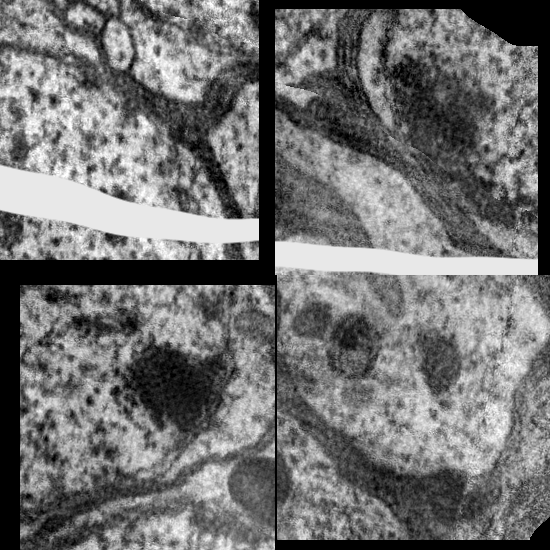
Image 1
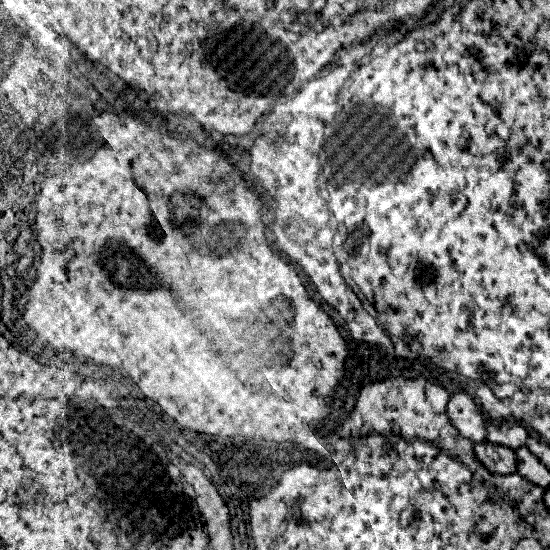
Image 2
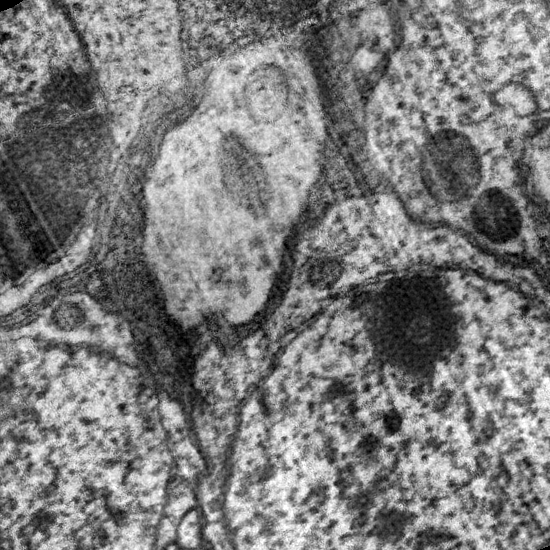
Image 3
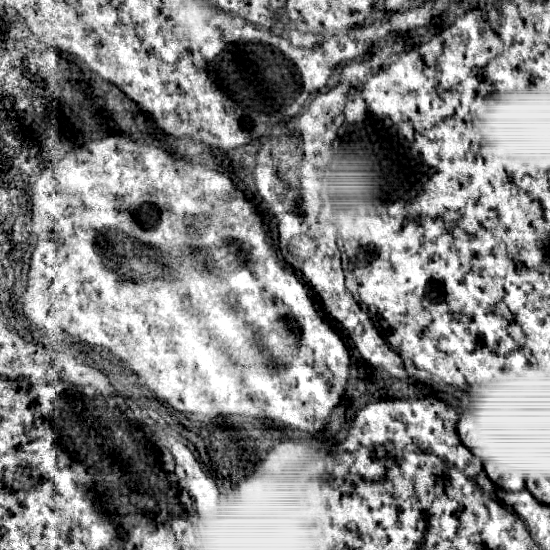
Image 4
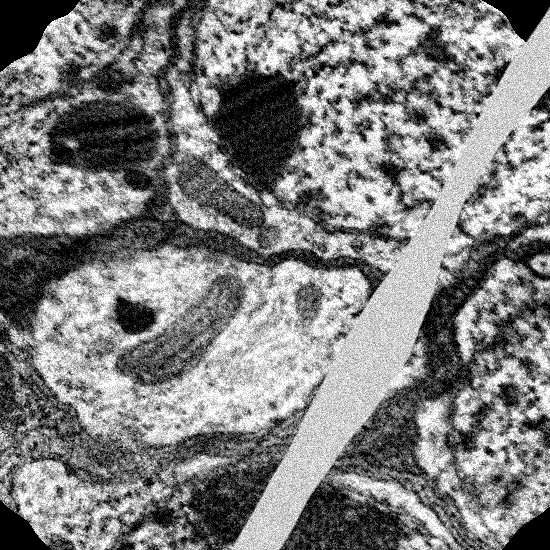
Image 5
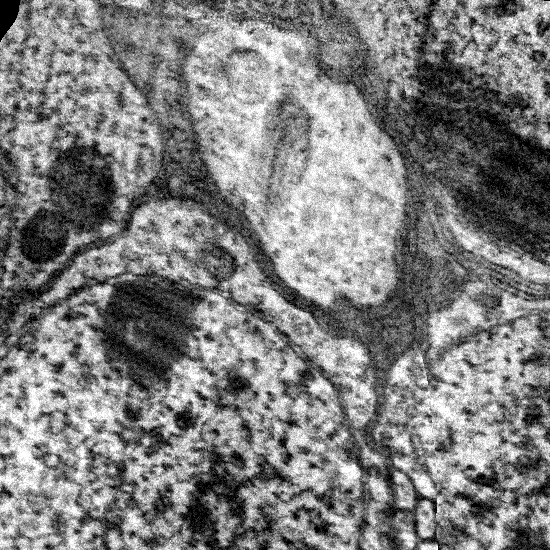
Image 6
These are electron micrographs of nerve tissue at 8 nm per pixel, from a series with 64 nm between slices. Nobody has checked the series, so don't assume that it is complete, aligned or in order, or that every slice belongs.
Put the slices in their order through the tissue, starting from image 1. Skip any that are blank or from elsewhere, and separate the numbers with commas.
1, 2, 4, 5, 6, 3

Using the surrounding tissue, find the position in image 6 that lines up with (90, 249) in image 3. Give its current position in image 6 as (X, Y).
(452, 236)

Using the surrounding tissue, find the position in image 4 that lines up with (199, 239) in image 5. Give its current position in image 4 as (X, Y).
(247, 200)

